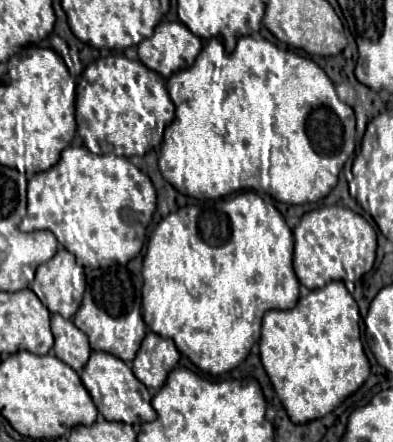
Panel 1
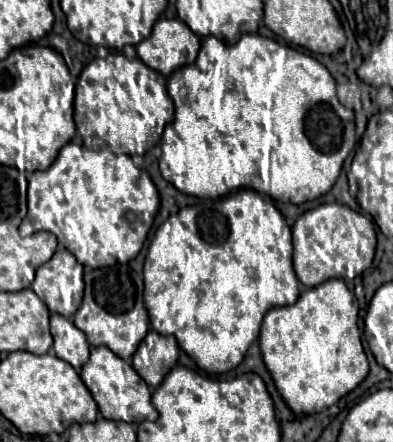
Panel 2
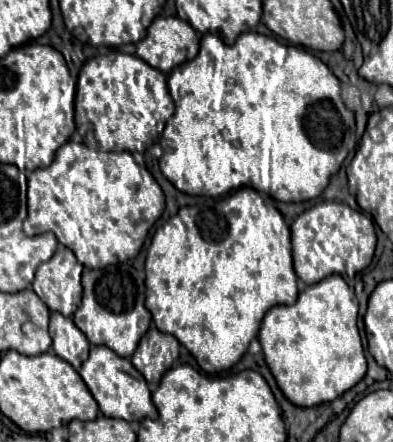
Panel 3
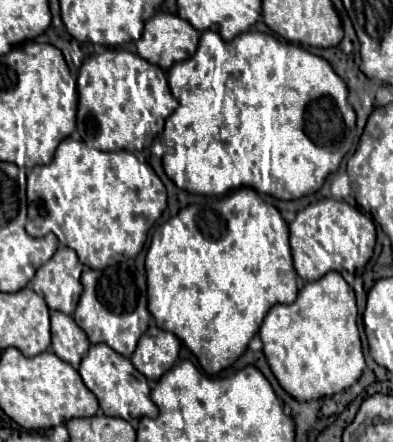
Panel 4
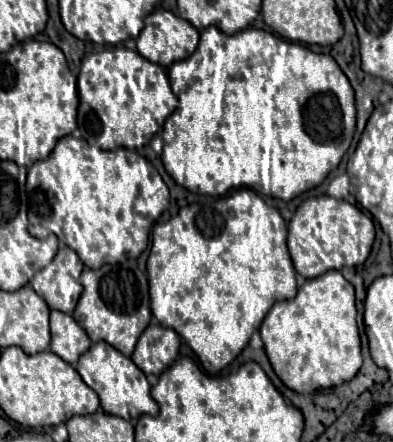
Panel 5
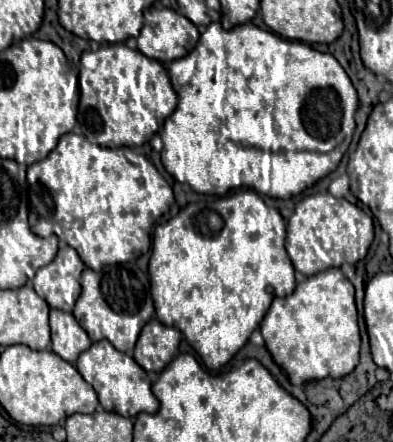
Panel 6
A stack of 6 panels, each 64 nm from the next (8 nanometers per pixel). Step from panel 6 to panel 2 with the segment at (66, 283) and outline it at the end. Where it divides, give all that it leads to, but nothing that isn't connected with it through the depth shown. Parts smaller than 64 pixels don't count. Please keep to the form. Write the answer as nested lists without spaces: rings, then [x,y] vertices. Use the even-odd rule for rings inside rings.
[[[60,246],[56,254],[36,270],[31,289],[50,308],[50,312],[70,318],[82,302],[82,264]]]

